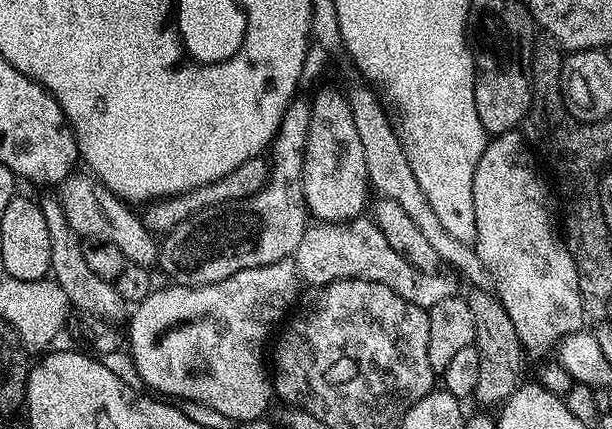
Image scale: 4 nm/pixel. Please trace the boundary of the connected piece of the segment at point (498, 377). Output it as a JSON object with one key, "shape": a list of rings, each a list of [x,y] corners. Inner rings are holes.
{"shape":[[[485,288],[472,289],[466,295],[466,302],[475,319],[476,340],[474,346],[479,352],[479,377],[474,399],[483,404],[504,403],[520,385],[525,349],[515,330],[515,324],[496,295]]]}

